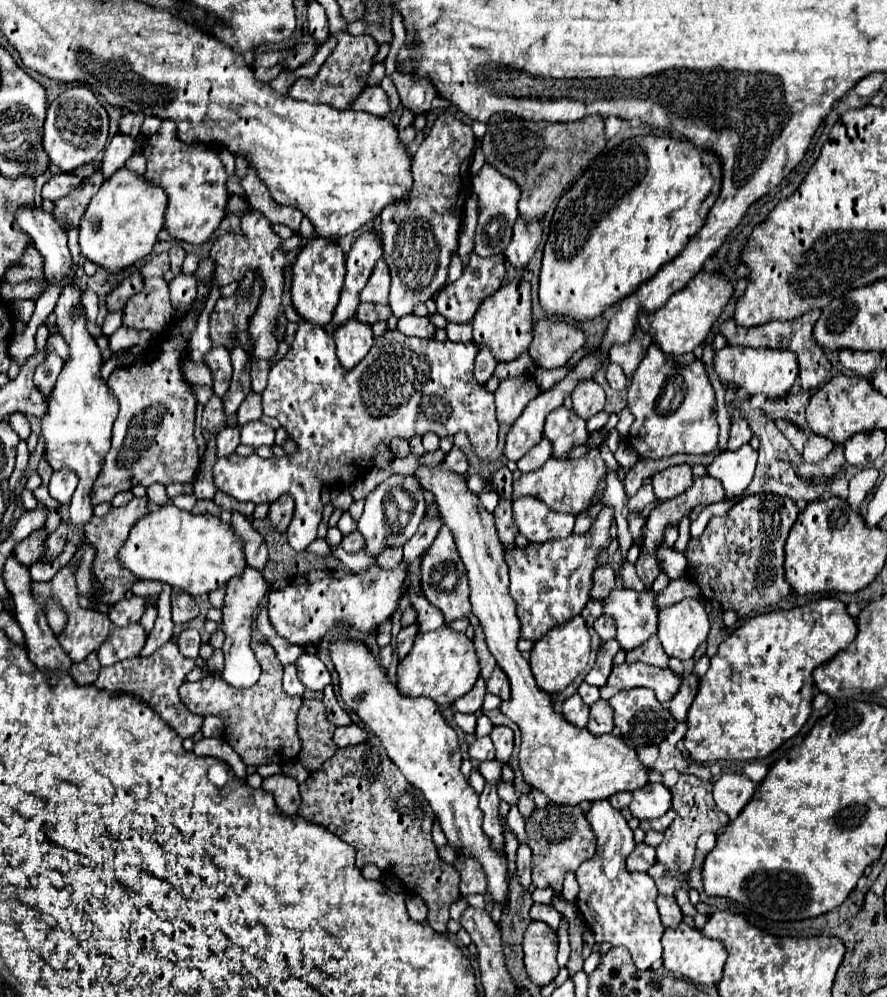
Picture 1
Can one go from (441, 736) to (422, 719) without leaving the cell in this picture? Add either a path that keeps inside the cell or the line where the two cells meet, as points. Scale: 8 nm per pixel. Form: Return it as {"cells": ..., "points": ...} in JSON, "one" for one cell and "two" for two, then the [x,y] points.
{"cells":"one","points":[[428,733]]}

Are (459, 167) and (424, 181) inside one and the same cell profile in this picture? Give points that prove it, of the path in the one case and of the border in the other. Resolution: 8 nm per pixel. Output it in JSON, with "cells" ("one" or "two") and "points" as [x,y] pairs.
{"cells":"one","points":[[453,175]]}

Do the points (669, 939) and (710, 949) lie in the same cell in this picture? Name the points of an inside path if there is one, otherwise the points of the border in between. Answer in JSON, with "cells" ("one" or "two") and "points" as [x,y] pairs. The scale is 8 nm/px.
{"cells":"one","points":[[693,956]]}

